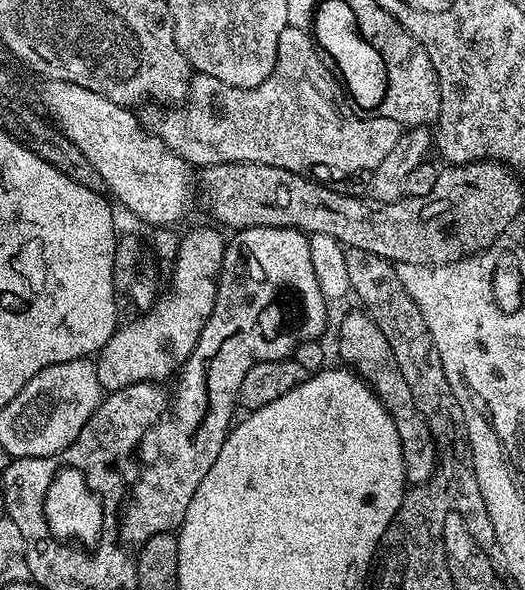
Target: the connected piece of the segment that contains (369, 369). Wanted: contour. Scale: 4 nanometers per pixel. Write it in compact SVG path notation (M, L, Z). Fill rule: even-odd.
M362 309L347 311L341 325L337 329L339 341L337 355L350 370L360 375L371 387L371 391L381 401L381 405L393 417L393 425L397 425L397 437L401 437L401 457L405 457L405 473L407 482L418 485L429 481L435 474L435 466L439 463L439 454L431 436L425 417L421 417L421 409L417 409L417 401L413 401L413 393L409 390L409 381L401 374L397 365L397 357L393 357L393 349L389 349L389 341L385 341L385 333L377 329L371 316Z

